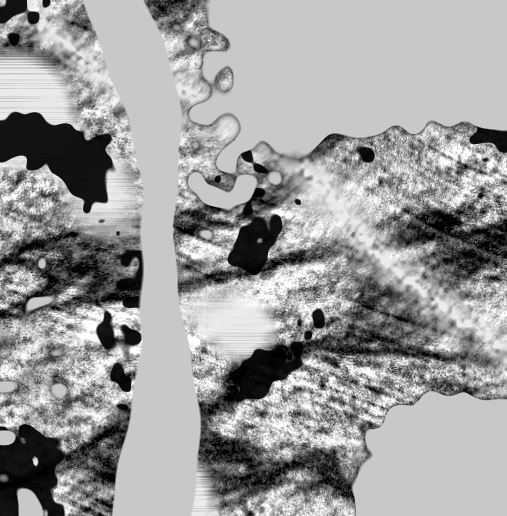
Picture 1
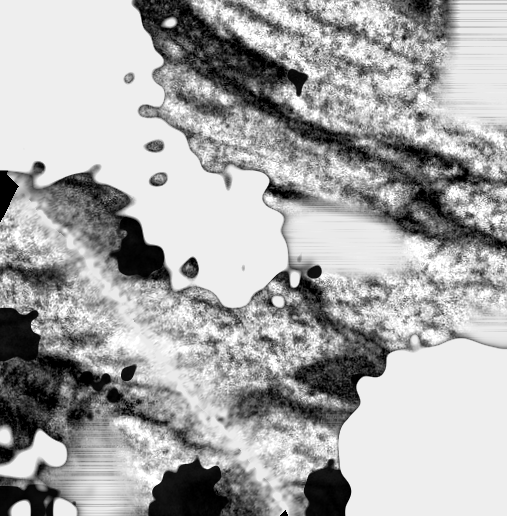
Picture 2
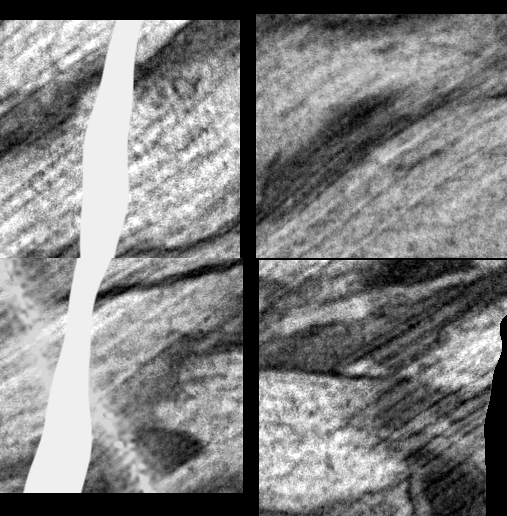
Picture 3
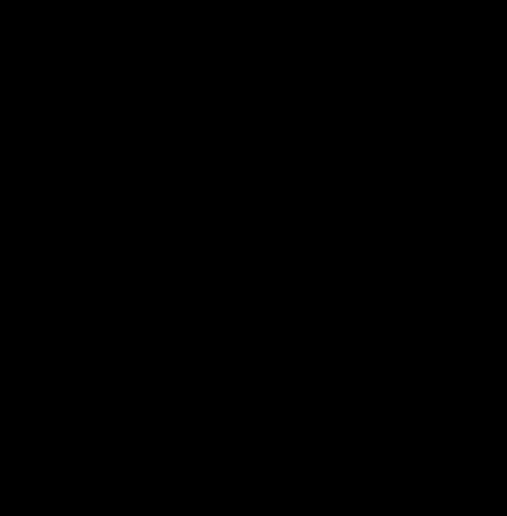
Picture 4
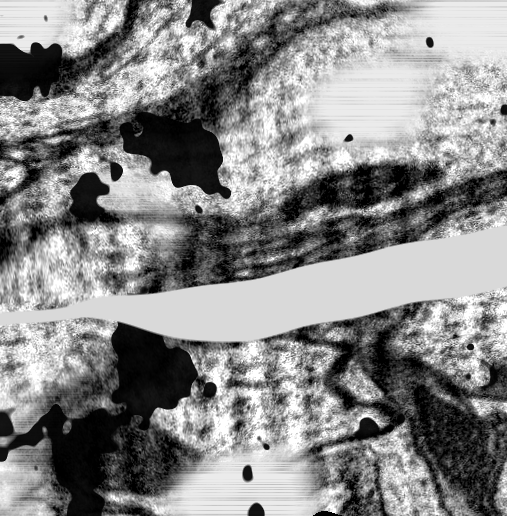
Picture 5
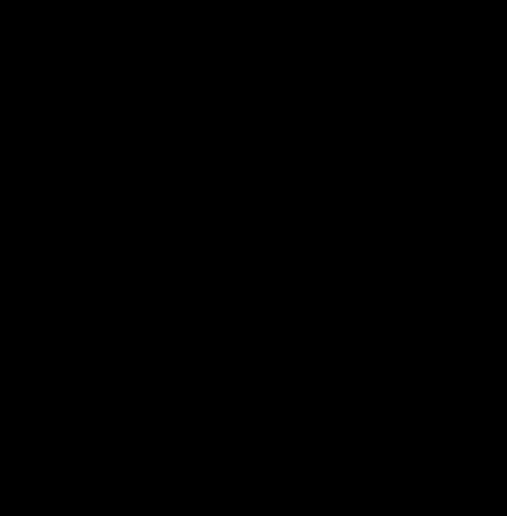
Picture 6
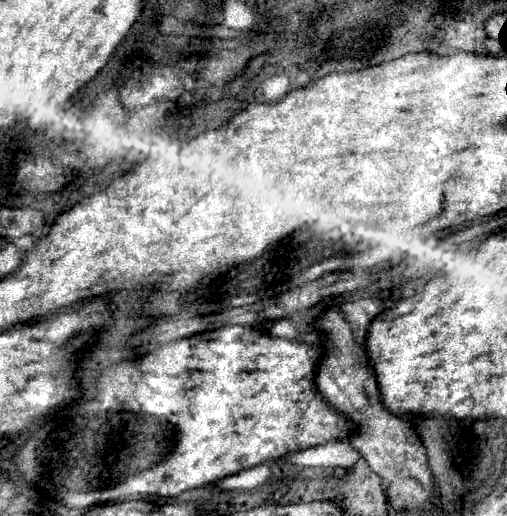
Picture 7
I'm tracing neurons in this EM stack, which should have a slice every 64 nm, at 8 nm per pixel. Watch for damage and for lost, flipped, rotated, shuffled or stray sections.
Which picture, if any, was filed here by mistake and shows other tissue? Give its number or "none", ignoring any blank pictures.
none

